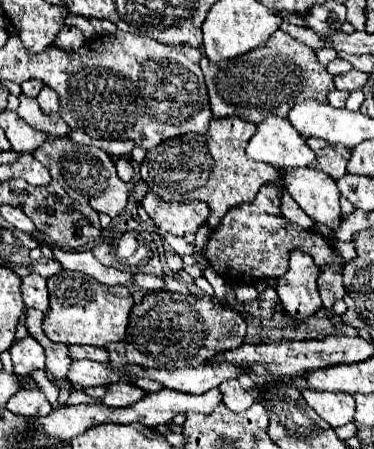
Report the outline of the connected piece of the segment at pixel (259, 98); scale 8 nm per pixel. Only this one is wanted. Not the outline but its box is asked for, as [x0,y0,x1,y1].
[201,29,335,123]

